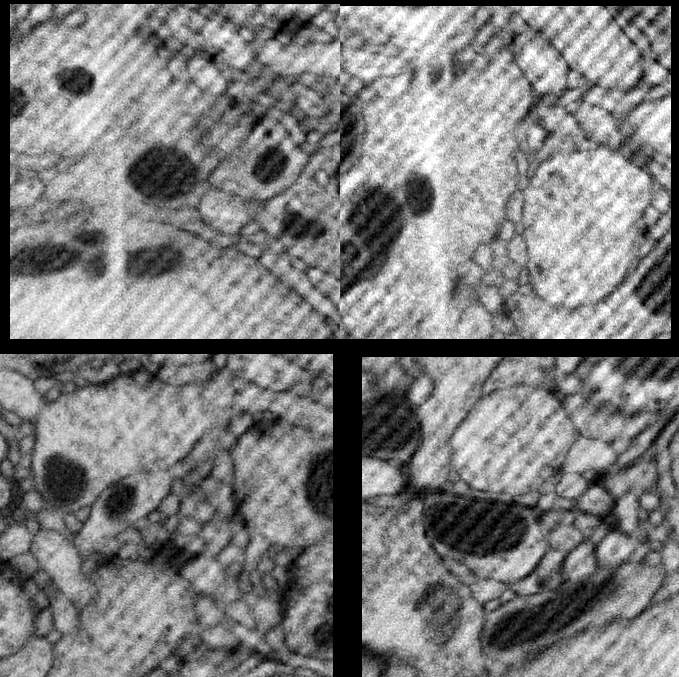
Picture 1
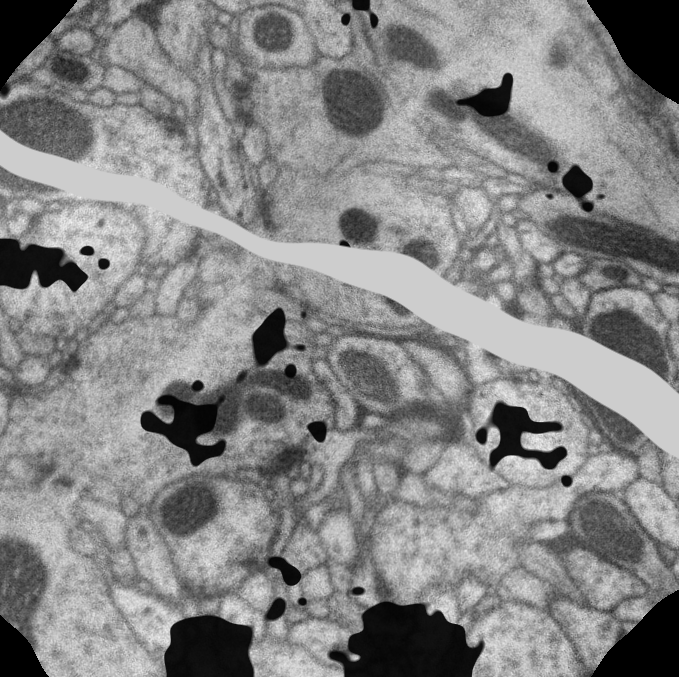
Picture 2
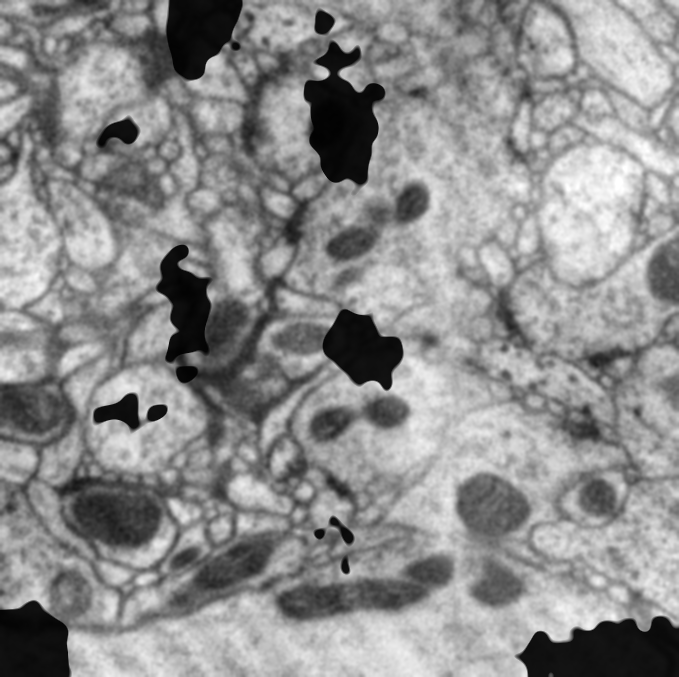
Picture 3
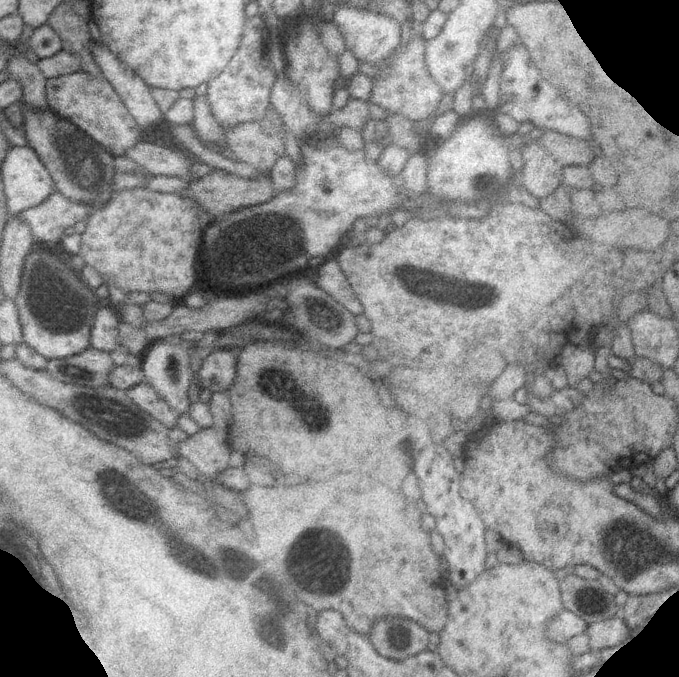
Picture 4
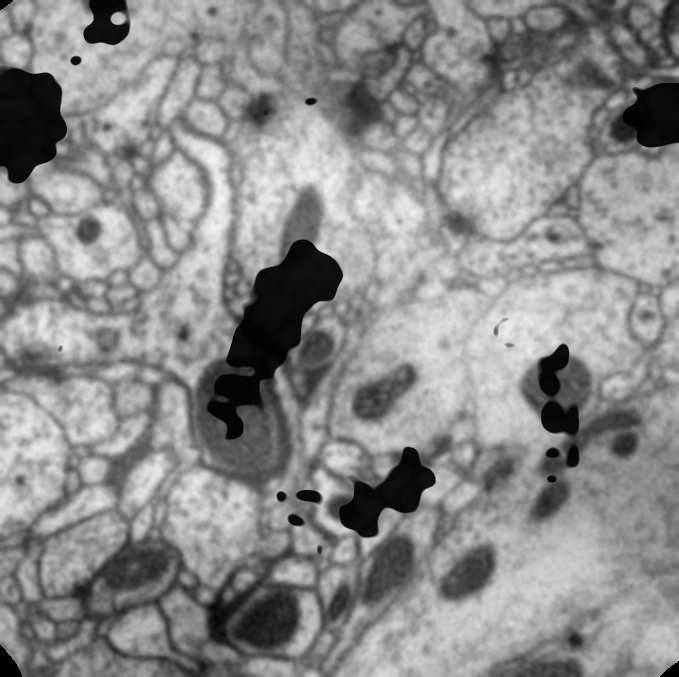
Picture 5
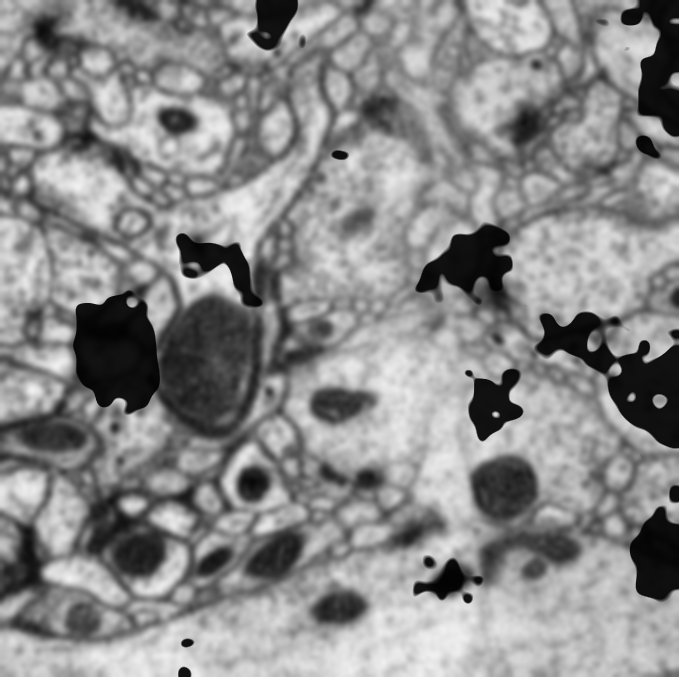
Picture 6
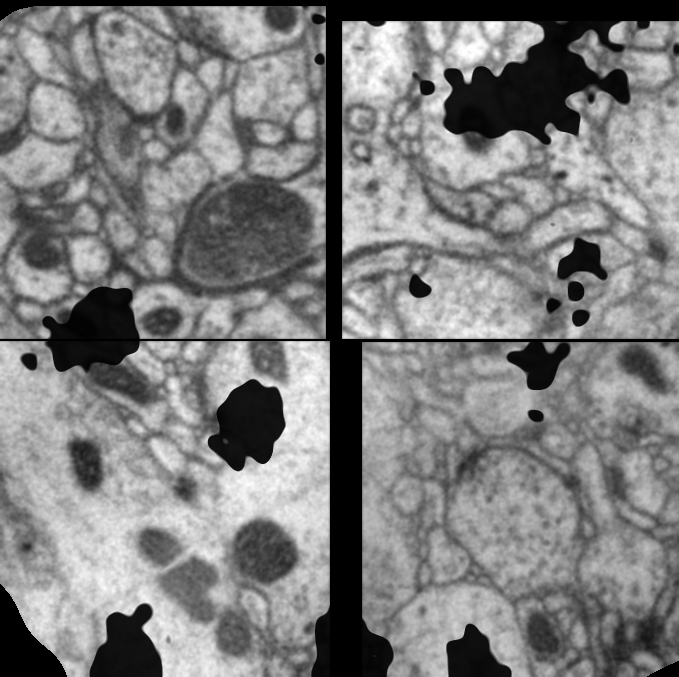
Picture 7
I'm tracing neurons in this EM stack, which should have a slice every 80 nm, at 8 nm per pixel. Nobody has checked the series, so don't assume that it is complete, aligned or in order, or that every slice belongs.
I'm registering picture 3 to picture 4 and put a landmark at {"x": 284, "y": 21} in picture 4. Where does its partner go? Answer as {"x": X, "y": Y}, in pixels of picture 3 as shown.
{"x": 69, "y": 164}

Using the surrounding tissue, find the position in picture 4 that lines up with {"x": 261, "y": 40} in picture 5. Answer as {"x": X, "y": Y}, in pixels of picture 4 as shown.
{"x": 625, "y": 223}

